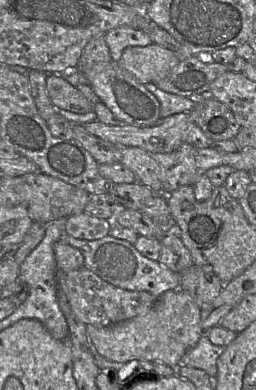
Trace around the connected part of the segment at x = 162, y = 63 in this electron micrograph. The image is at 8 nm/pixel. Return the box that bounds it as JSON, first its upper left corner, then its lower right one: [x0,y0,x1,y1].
[116,43,181,84]

